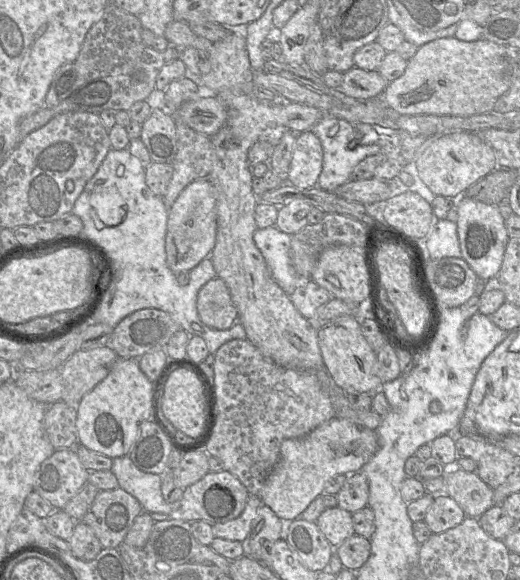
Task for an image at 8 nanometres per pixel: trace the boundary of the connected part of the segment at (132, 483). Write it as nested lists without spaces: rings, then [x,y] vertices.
[[[129,455],[113,458],[111,468],[119,487],[135,497],[148,513],[170,514],[179,510],[180,501],[165,502],[161,491],[161,476],[140,470]]]

